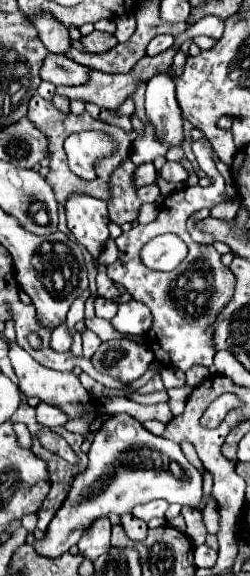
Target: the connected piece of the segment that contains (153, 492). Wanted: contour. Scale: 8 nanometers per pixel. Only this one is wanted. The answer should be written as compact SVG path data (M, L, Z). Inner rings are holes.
M115 414L107 420L101 430L95 434L95 440L89 450L89 464L79 472L71 484L67 500L63 500L59 512L53 516L45 540L35 544L35 550L43 556L61 556L71 546L79 542L83 532L103 516L131 512L139 504L149 500L163 498L171 504L199 508L201 502L201 474L187 462L181 452L181 446L147 432L141 422L129 414ZM133 450L133 466L123 464L123 456Z

